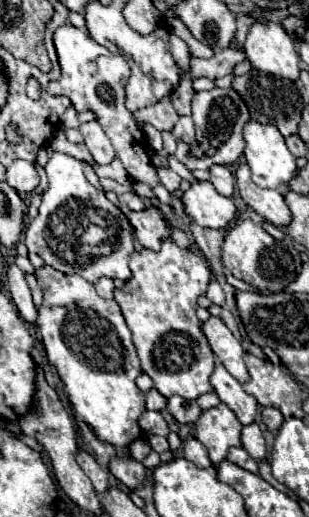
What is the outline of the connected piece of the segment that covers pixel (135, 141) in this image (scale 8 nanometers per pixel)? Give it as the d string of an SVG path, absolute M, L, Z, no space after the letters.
M61 25L55 31L55 49L61 63L61 79L51 81L47 92L54 96L67 96L77 111L93 111L105 135L111 139L117 157L123 161L127 173L135 181L143 181L149 187L159 183L155 167L147 155L147 141L135 123L135 117L125 107L125 86L131 75L131 67L123 55L115 55L89 37L87 31L73 25Z

